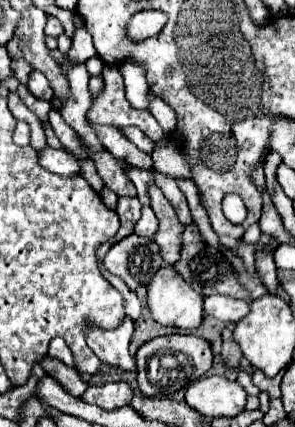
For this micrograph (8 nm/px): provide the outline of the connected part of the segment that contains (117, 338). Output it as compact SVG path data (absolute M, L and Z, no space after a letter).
M124 316L122 324L114 330L102 330L90 324L86 328L86 342L102 362L124 370L136 370L136 362L128 352L132 334L134 334L134 322L130 316Z

